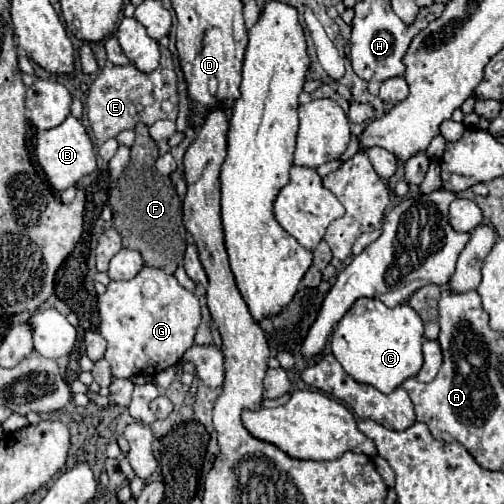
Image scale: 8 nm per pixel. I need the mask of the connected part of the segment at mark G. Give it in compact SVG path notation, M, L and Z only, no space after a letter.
M144 266L132 280L124 282L110 282L106 286L106 294L98 298L98 314L100 314L100 334L106 338L108 348L104 358L112 366L112 376L116 378L130 378L138 374L158 374L168 366L174 366L186 348L194 344L196 328L200 326L200 302L194 292L186 290L178 284L172 274L166 274L160 268Z

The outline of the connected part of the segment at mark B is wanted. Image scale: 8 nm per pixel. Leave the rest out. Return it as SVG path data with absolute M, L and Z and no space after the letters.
M72 114L62 124L38 134L36 158L42 166L42 170L46 172L50 184L56 190L66 190L68 186L74 186L76 182L80 182L86 174L90 174L96 168L96 154L94 154L90 136L88 136L84 124L78 118L74 118Z

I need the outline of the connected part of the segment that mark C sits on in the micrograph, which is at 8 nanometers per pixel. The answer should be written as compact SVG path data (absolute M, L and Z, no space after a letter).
M358 298L354 306L344 314L336 324L330 346L336 360L342 368L362 384L370 384L382 394L390 394L406 378L412 378L420 372L424 364L422 354L424 342L424 324L422 318L408 304L396 308L384 306L374 298Z

